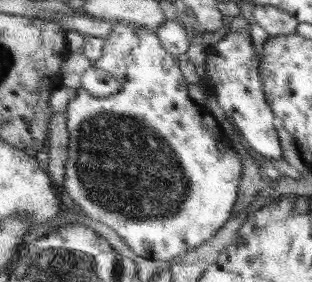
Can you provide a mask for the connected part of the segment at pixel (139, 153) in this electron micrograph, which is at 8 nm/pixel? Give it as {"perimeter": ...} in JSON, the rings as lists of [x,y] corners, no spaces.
{"perimeter":[[[114,22],[114,30],[104,41],[103,55],[95,60],[93,64],[96,68],[107,70],[122,84],[118,92],[106,98],[91,96],[88,92],[78,89],[75,98],[70,100],[65,116],[68,131],[68,158],[65,164],[65,180],[63,189],[65,190],[68,201],[81,206],[83,214],[107,224],[112,228],[120,239],[129,246],[138,256],[146,260],[171,261],[176,256],[183,256],[188,251],[199,248],[204,242],[211,240],[220,230],[220,227],[231,218],[231,212],[236,204],[238,196],[238,185],[243,173],[243,164],[238,154],[231,147],[230,140],[223,131],[220,123],[210,115],[207,115],[203,104],[196,104],[188,95],[188,82],[183,77],[179,67],[178,56],[169,53],[160,43],[156,34],[136,28],[134,24],[124,24]]]}

